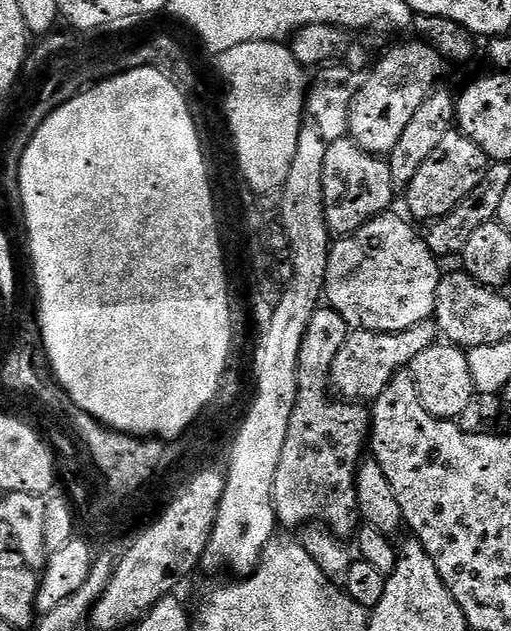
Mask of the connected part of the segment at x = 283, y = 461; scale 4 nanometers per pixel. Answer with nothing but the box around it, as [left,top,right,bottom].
[273,308,371,540]

